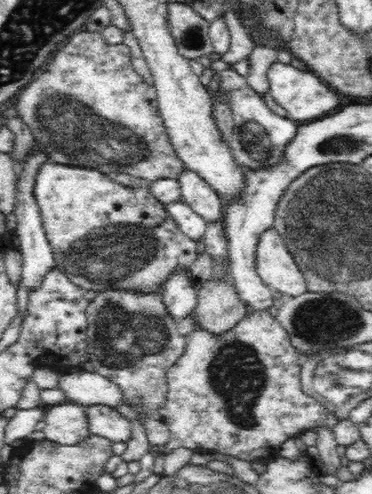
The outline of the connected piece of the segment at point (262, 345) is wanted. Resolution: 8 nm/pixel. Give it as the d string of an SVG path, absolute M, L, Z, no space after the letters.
M267 310L254 311L222 335L212 335L199 326L199 322L194 323L186 333L184 354L167 371L165 404L159 408L157 416L168 425L171 437L162 455L171 454L176 448L188 448L249 462L265 460L272 449L280 448L292 436L324 424L328 405L302 392L301 367L302 359L291 336Z

